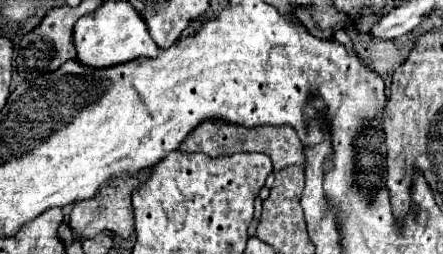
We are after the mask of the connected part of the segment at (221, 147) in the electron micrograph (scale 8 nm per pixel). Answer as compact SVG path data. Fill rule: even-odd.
M203 121L179 145L179 151L205 153L207 157L223 157L223 155L243 153L243 151L261 151L261 153L267 153L271 157L275 171L279 171L287 165L303 165L305 163L303 161L303 143L291 125L283 125L283 127L257 125L257 127L245 129L245 125L225 125L225 121Z

